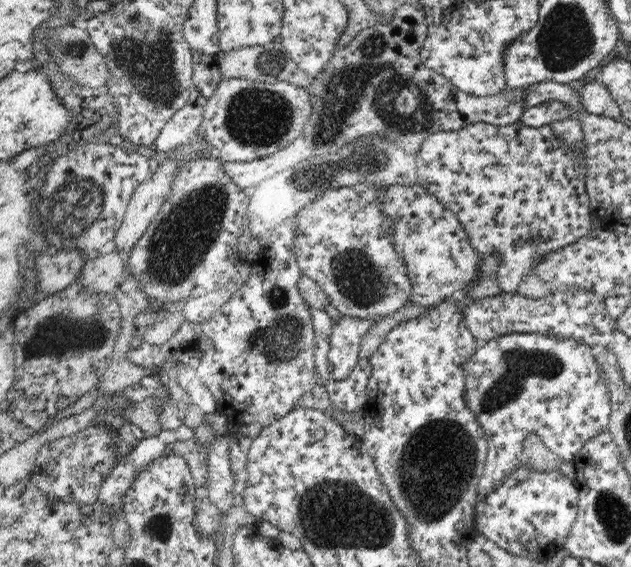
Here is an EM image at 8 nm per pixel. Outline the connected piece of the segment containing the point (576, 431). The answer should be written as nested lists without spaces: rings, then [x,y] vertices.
[[[510,333],[479,344],[475,353],[463,364],[466,378],[464,400],[483,428],[488,444],[486,465],[478,486],[482,501],[497,490],[519,466],[521,441],[527,433],[537,433],[541,441],[565,462],[572,462],[583,450],[583,443],[608,429],[610,398],[606,376],[596,360],[595,350],[570,338],[541,333]]]

